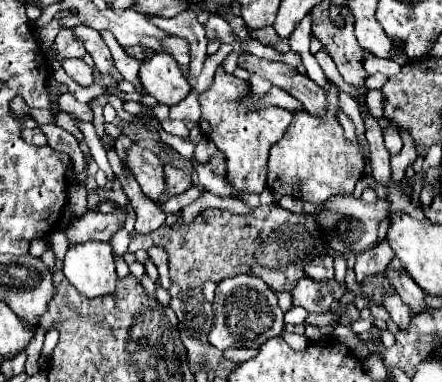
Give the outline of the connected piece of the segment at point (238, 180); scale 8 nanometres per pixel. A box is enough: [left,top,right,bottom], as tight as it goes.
[198,66,292,196]

